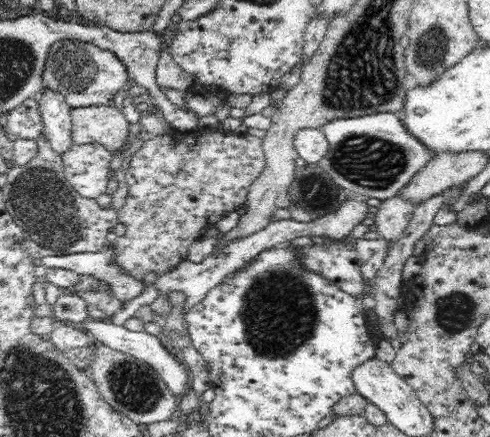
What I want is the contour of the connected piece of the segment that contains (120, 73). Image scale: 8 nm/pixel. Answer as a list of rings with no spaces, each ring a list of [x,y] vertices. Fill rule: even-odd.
[[[79,39],[55,42],[46,61],[42,87],[64,96],[70,108],[107,105],[119,90],[132,84],[124,63],[113,53]]]

